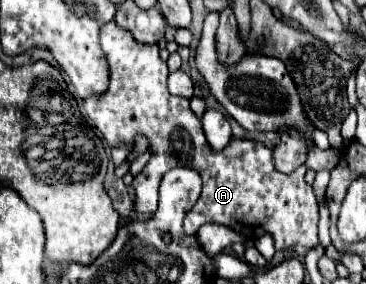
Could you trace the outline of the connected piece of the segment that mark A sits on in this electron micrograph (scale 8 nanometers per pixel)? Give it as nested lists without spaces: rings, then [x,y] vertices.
[[[115,22],[101,28],[101,48],[109,64],[109,88],[99,96],[89,96],[78,106],[86,122],[97,128],[111,148],[135,146],[135,138],[143,136],[149,142],[151,158],[145,168],[133,178],[135,210],[153,214],[157,210],[157,194],[161,178],[167,170],[193,166],[203,180],[203,192],[187,214],[185,232],[195,234],[207,222],[227,224],[245,238],[259,238],[265,232],[273,234],[275,248],[287,246],[305,252],[319,244],[317,240],[317,198],[305,182],[307,166],[299,166],[291,174],[283,174],[273,164],[273,152],[257,140],[231,140],[221,152],[211,150],[201,134],[201,122],[191,112],[189,100],[173,96],[167,90],[167,64],[159,56],[157,44],[141,44],[131,38],[129,30],[119,30]]]

